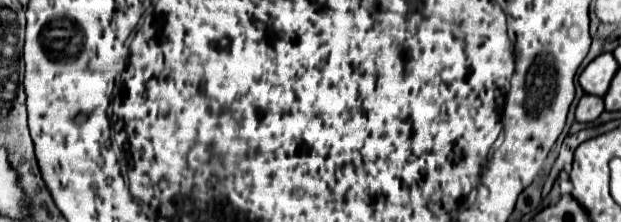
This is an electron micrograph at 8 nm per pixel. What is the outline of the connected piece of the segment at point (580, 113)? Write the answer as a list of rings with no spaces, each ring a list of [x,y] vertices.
[[[584,95],[576,107],[576,121],[578,123],[590,123],[600,117],[604,111],[604,99],[594,95]]]

